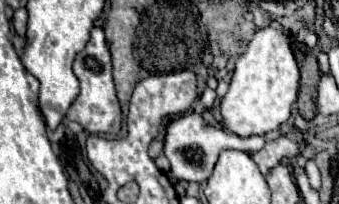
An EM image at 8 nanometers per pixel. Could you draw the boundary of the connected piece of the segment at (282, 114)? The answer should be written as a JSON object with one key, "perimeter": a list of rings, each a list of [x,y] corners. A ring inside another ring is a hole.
{"perimeter":[[[271,23],[267,29],[261,29],[249,41],[245,53],[237,59],[229,91],[221,99],[221,117],[223,125],[239,135],[253,137],[265,135],[279,129],[291,115],[291,107],[297,99],[299,89],[299,67],[289,47],[287,35],[281,31],[279,23]]]}

